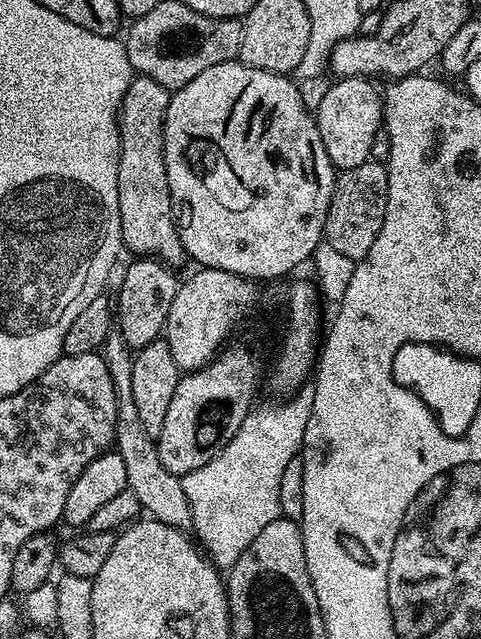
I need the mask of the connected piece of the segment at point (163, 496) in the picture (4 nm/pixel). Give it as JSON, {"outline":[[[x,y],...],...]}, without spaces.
{"outline":[[[112,332],[103,344],[102,357],[110,372],[110,380],[114,380],[114,392],[116,393],[116,441],[114,450],[115,453],[122,456],[122,461],[126,463],[128,489],[133,490],[138,496],[141,511],[151,521],[161,522],[174,527],[176,530],[191,531],[190,500],[186,500],[186,488],[182,488],[180,483],[181,475],[169,472],[162,465],[162,460],[158,460],[156,440],[150,436],[150,432],[146,432],[146,427],[142,425],[142,420],[138,417],[138,408],[134,404],[134,392],[132,391],[133,347],[126,344],[126,340],[120,333]]]}

